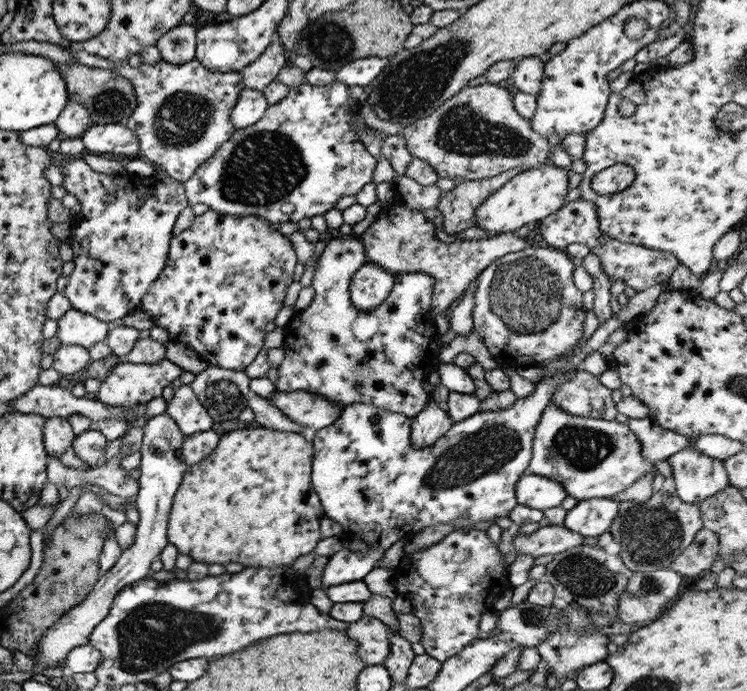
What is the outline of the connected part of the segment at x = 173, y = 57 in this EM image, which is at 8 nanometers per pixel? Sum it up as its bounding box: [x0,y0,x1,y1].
[156,23,197,64]

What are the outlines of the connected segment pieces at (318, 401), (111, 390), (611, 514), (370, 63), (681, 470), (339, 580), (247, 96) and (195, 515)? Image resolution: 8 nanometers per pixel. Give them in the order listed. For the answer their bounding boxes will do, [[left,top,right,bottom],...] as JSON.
[[267,390,344,431],[96,358,183,408],[563,498,619,537],[336,57,387,87],[667,447,729,505],[321,548,378,590],[230,87,269,130],[167,427,325,568]]

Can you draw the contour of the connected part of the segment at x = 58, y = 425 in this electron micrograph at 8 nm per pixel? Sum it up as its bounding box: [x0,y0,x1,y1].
[43,416,76,456]

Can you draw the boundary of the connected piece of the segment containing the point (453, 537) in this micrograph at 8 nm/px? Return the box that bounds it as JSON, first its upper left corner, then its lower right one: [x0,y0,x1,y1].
[395,526,510,663]

